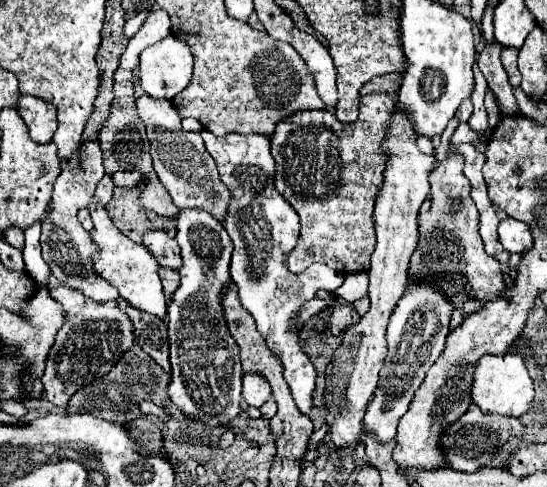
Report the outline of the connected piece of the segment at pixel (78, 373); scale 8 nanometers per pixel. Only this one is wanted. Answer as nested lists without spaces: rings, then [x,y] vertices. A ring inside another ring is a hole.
[[[66,286],[50,288],[50,296],[64,306],[66,322],[56,334],[56,342],[46,358],[42,384],[44,394],[52,404],[66,406],[74,392],[108,374],[116,366],[120,356],[134,346],[134,332],[132,322],[116,300],[96,304],[94,300],[88,300],[82,292],[76,292]]]

